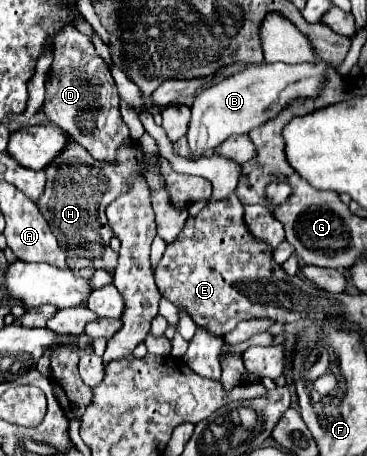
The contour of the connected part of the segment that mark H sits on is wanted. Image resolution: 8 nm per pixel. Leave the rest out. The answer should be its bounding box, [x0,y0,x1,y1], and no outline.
[38,141,146,269]

